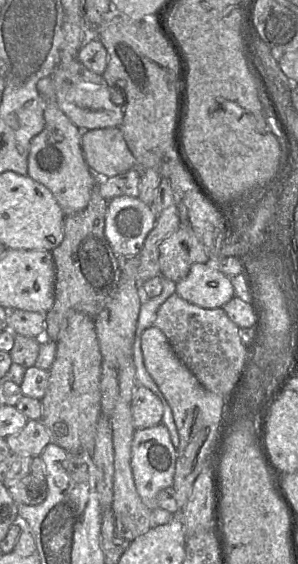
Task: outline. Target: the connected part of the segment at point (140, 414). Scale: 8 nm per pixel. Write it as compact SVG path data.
M138 385L133 394L131 412L135 430L150 428L161 423L163 405L151 390Z

